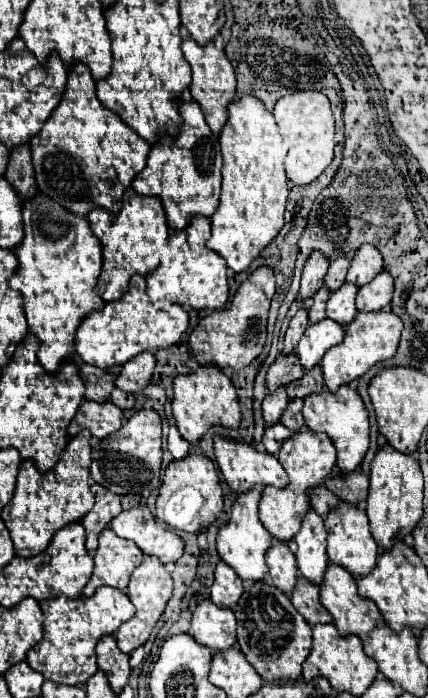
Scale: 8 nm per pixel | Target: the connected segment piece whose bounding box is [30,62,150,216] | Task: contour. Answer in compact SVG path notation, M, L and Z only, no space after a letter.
M74 62L72 70L68 70L62 100L42 130L32 136L30 150L38 188L74 214L86 216L92 206L112 212L120 210L124 190L146 166L150 144L96 98L94 78L88 66Z

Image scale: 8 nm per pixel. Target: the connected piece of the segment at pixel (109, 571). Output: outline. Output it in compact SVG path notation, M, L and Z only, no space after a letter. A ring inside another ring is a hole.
M110 528L102 530L94 554L94 574L84 588L84 596L92 596L98 586L126 590L132 572L142 564L142 560L144 554L132 540L116 536Z

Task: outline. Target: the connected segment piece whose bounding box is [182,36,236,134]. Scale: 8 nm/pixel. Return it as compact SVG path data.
M194 38L182 40L182 52L192 66L192 84L190 84L190 96L200 104L204 118L214 134L218 134L226 122L226 104L236 96L236 76L234 68L228 60L228 56L214 46L214 42L208 42L206 46L200 46Z

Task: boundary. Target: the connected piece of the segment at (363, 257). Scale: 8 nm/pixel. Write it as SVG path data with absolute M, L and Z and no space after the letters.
M362 244L352 258L346 280L362 286L362 284L368 284L382 270L384 270L382 254L376 250L376 246L374 244Z

